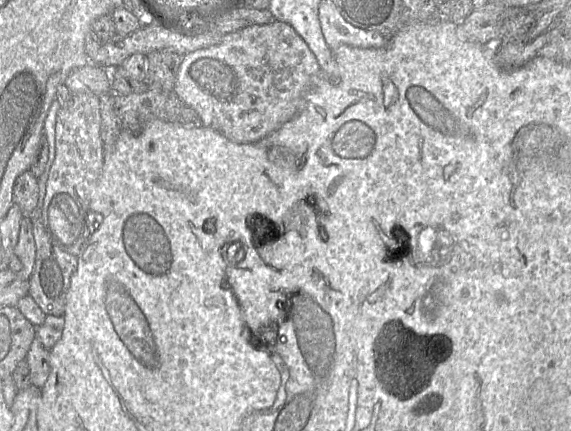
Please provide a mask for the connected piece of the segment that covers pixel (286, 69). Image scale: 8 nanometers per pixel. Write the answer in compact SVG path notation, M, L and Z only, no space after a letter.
M275 19L269 24L252 25L226 34L218 44L184 55L174 91L196 111L202 126L217 131L237 144L248 144L265 138L293 119L320 75L320 66L306 42L292 26Z

